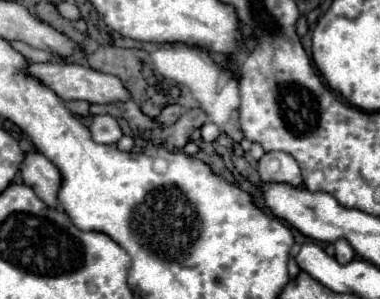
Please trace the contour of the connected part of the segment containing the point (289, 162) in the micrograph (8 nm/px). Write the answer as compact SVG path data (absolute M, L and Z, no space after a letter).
M282 151L266 153L258 161L258 175L262 181L268 181L268 183L288 183L294 187L302 185L302 175L300 175L298 163Z

